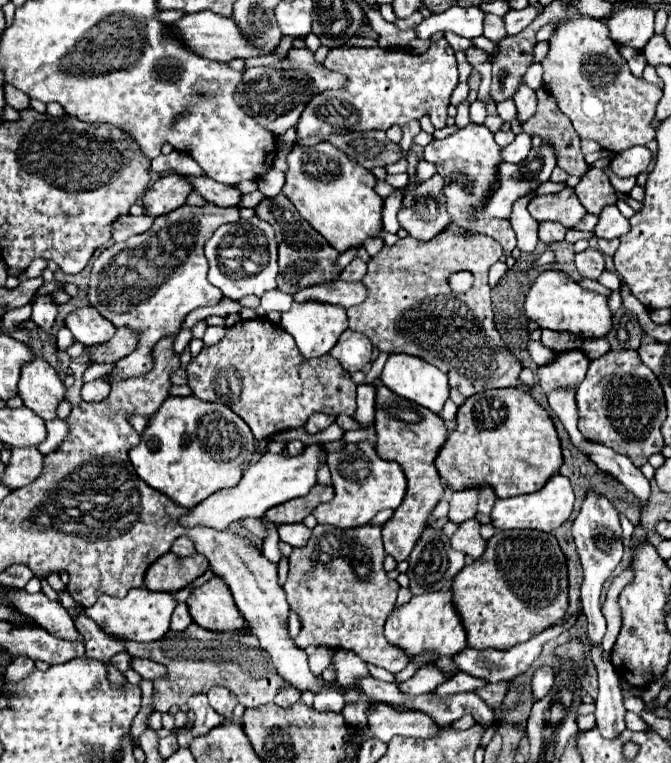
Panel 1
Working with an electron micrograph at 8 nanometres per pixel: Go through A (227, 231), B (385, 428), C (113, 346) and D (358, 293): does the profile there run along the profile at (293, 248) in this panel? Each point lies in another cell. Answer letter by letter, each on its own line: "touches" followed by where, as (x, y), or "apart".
A: touches (277, 245)
B: apart
C: apart
D: touches (308, 287)

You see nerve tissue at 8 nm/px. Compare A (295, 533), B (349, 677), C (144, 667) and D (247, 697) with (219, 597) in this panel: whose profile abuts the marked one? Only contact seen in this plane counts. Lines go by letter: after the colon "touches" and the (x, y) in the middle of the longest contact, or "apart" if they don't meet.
A: apart
B: apart
C: apart
D: touches (216, 630)

